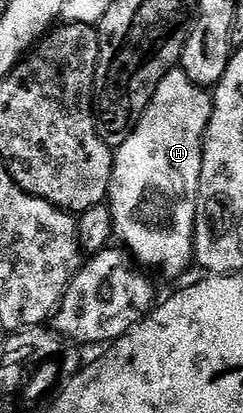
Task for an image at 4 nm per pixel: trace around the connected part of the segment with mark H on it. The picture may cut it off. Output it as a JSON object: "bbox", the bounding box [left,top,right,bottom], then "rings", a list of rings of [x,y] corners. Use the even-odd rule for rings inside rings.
{"bbox":[106,68,212,274],"rings":[[[177,68],[161,80],[140,123],[122,145],[115,147],[112,179],[106,199],[112,217],[112,237],[141,267],[153,266],[164,274],[180,274],[188,265],[193,265],[196,193],[200,191],[204,134],[211,115],[212,94],[205,87],[195,86],[184,71]]]}

